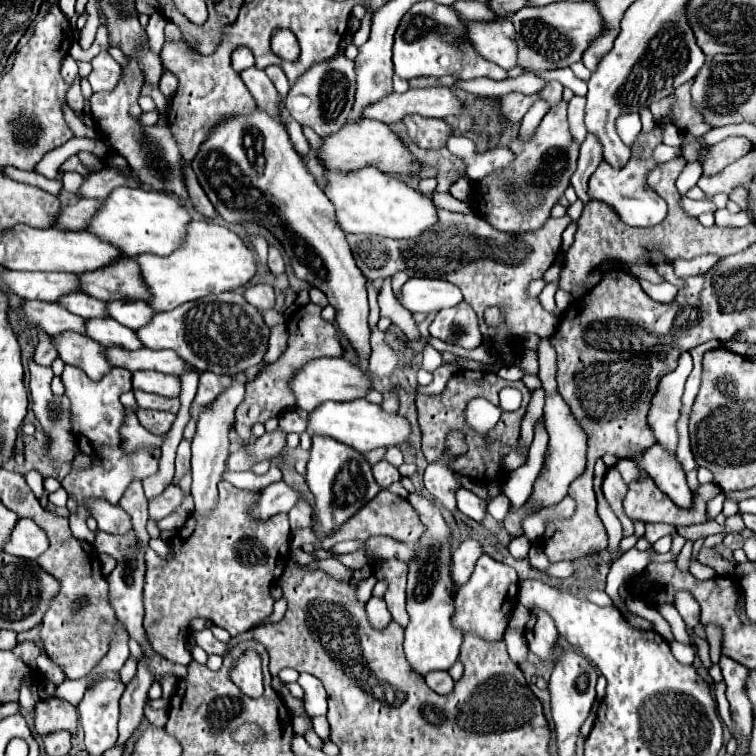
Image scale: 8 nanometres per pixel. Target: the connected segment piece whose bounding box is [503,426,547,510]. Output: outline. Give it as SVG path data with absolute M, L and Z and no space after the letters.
M537 426L535 428L535 440L533 440L533 444L529 448L527 462L521 468L513 470L509 474L509 478L505 480L505 484L503 484L503 494L509 496L515 510L521 508L525 504L527 496L531 494L533 482L535 482L537 474L543 468L545 450L547 450L547 430L545 430L545 426Z

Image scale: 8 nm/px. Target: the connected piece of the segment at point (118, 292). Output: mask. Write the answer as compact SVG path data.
M117 258L113 264L91 270L91 272L83 272L77 276L79 278L79 286L81 292L99 298L99 300L145 300L149 298L149 292L145 290L139 266L135 262L135 258Z

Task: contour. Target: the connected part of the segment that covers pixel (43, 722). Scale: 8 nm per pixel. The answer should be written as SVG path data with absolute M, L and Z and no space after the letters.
M45 698L35 704L35 730L45 736L55 730L77 730L77 712L63 698Z

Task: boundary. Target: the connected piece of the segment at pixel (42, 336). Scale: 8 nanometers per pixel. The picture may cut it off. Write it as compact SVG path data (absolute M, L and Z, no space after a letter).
M39 332L39 346L35 350L35 356L33 360L39 364L39 366L51 366L51 362L57 358L57 352L55 348L51 346L51 340L45 332Z

